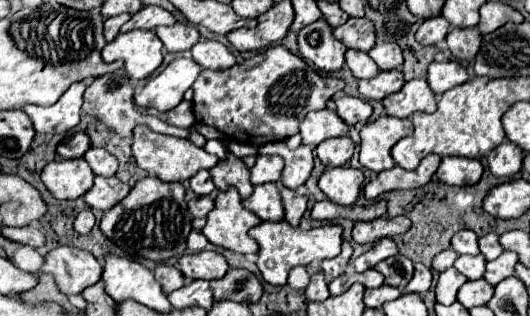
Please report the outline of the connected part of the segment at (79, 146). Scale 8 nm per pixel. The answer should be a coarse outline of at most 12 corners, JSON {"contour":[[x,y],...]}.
{"contour":[[87,133],[65,137],[57,145],[61,159],[79,159],[91,147]]}

